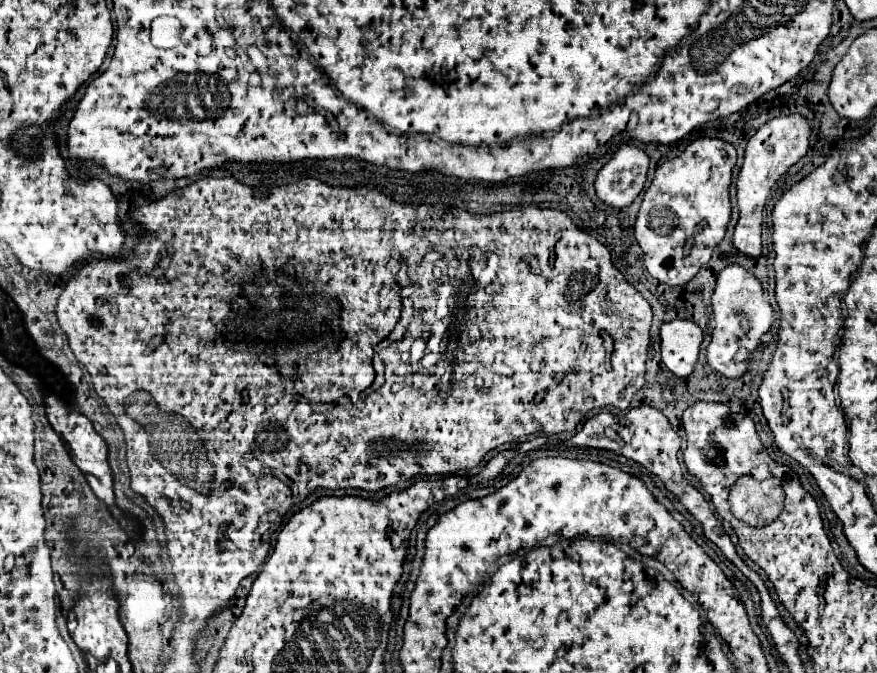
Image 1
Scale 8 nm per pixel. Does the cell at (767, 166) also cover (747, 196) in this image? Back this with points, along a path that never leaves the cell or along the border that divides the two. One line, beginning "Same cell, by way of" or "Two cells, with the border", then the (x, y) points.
Same cell, by way of (754, 181)

